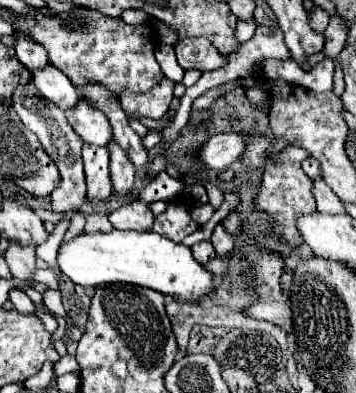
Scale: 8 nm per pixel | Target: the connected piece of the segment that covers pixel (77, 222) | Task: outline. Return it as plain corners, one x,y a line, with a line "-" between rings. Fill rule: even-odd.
81,211
75,212
71,218
70,228
68,229
68,232
66,232
66,236
64,236
64,242
81,234
85,223
85,214

